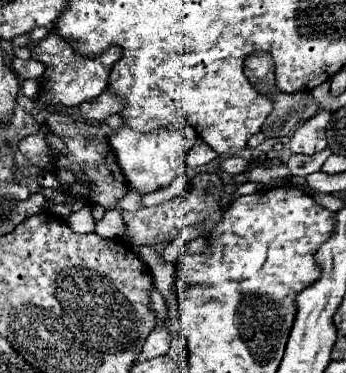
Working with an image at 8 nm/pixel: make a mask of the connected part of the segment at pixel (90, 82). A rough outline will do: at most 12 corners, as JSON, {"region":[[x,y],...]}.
{"region":[[55,32],[31,48],[45,64],[37,98],[71,108],[107,88],[117,46],[81,58]]}

